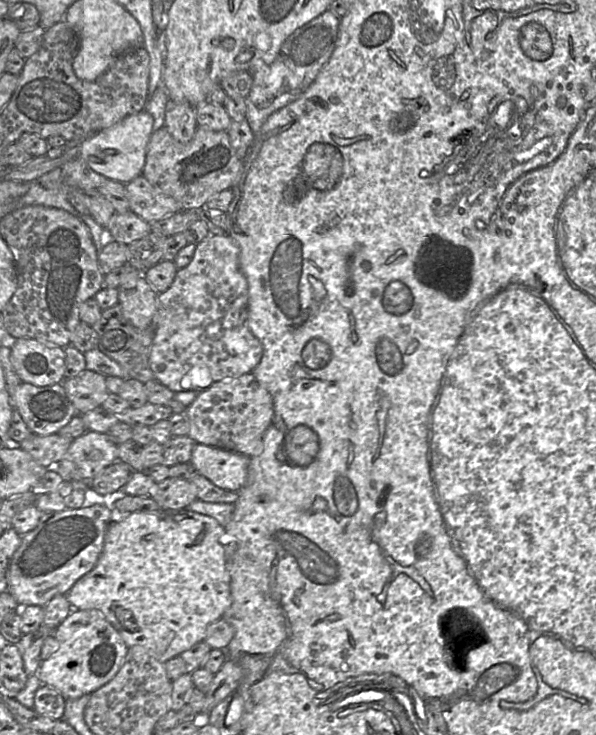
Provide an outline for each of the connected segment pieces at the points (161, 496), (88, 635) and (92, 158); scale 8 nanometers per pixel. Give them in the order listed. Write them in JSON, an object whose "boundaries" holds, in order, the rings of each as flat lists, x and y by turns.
{"boundaries":[[[168,477,153,487,150,497,162,510,186,509,197,499,197,490,188,479]],[[72,609,65,620,54,629,53,635,58,641,58,649,41,661,37,677,42,685,51,685,58,690,65,700,91,694,108,683,123,665,128,651,119,632,96,609]],[[143,109,85,139,80,144,78,157,96,173,107,179,127,184,142,175,147,145,153,132,153,117]]]}

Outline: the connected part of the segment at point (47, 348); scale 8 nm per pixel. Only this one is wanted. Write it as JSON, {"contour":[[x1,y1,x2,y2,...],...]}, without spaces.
{"contour":[[19,338,11,347,11,362,22,382,43,387,65,380,66,354,63,347]]}

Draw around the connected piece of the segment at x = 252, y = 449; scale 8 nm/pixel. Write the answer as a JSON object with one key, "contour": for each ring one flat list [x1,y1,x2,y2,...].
{"contour":[[250,372,214,382,186,407,185,414,190,422,187,436,196,443,230,450,250,458,263,451,263,438,272,423,274,405,269,391]]}

